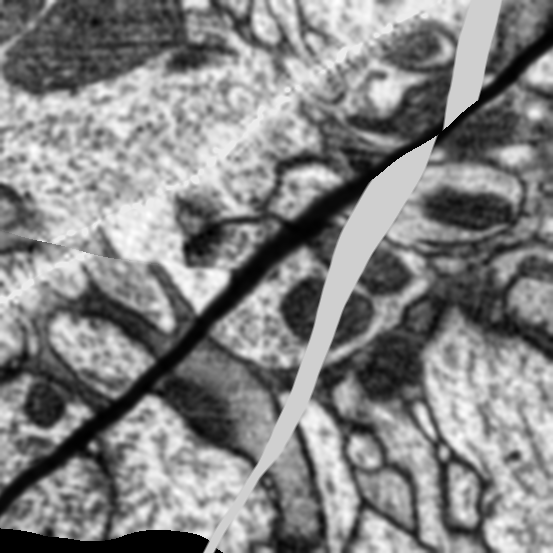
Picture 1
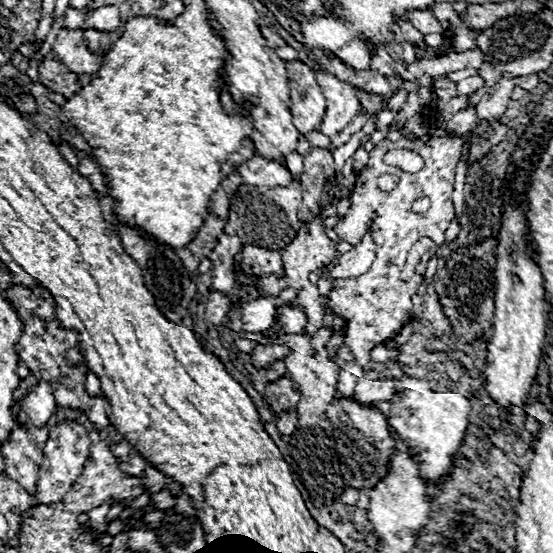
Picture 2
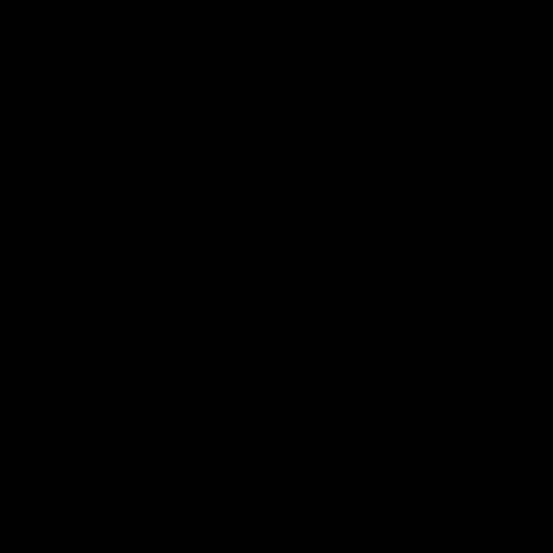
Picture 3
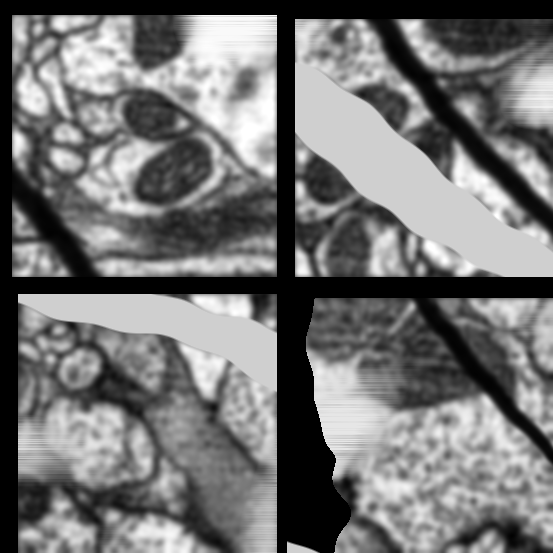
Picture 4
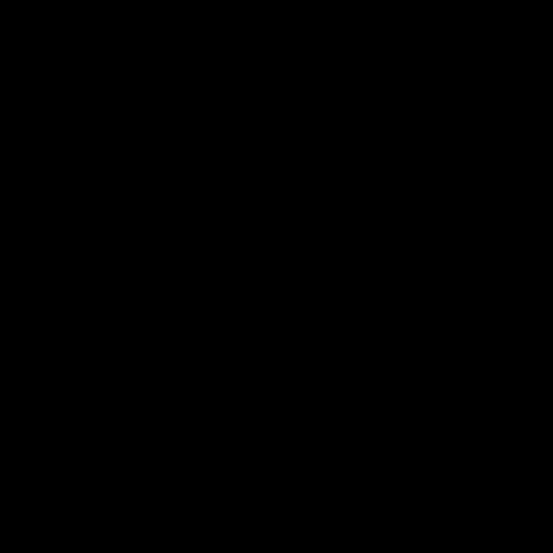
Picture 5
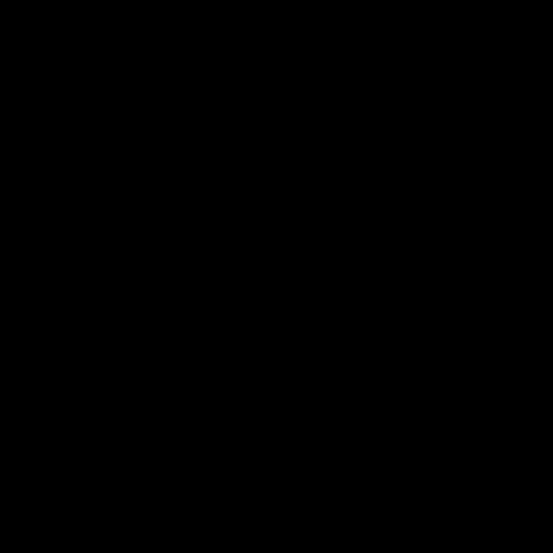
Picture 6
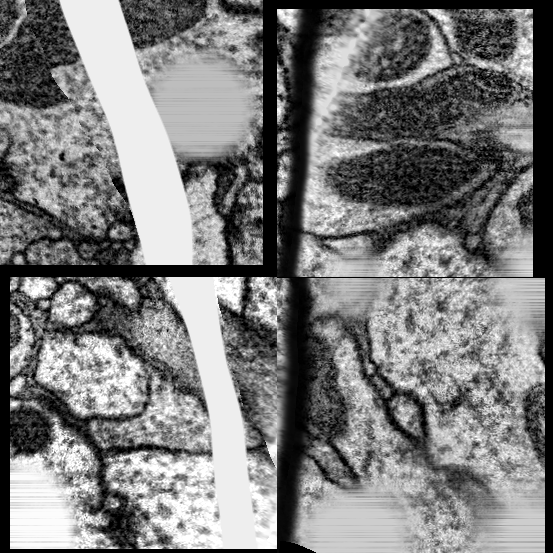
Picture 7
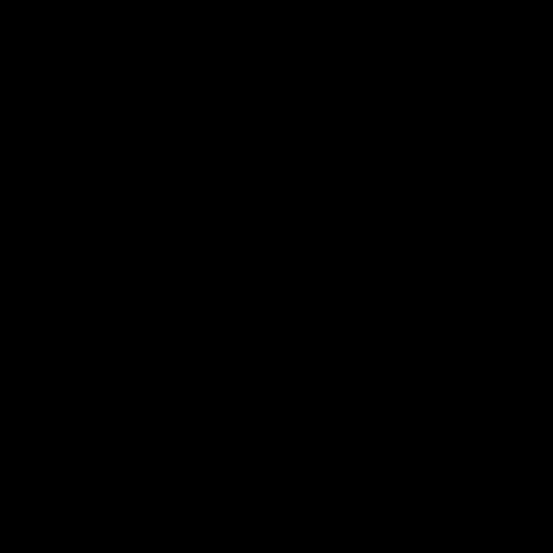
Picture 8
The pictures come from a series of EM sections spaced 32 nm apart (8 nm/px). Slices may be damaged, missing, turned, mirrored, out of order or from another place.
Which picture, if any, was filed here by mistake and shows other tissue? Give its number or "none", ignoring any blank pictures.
2

